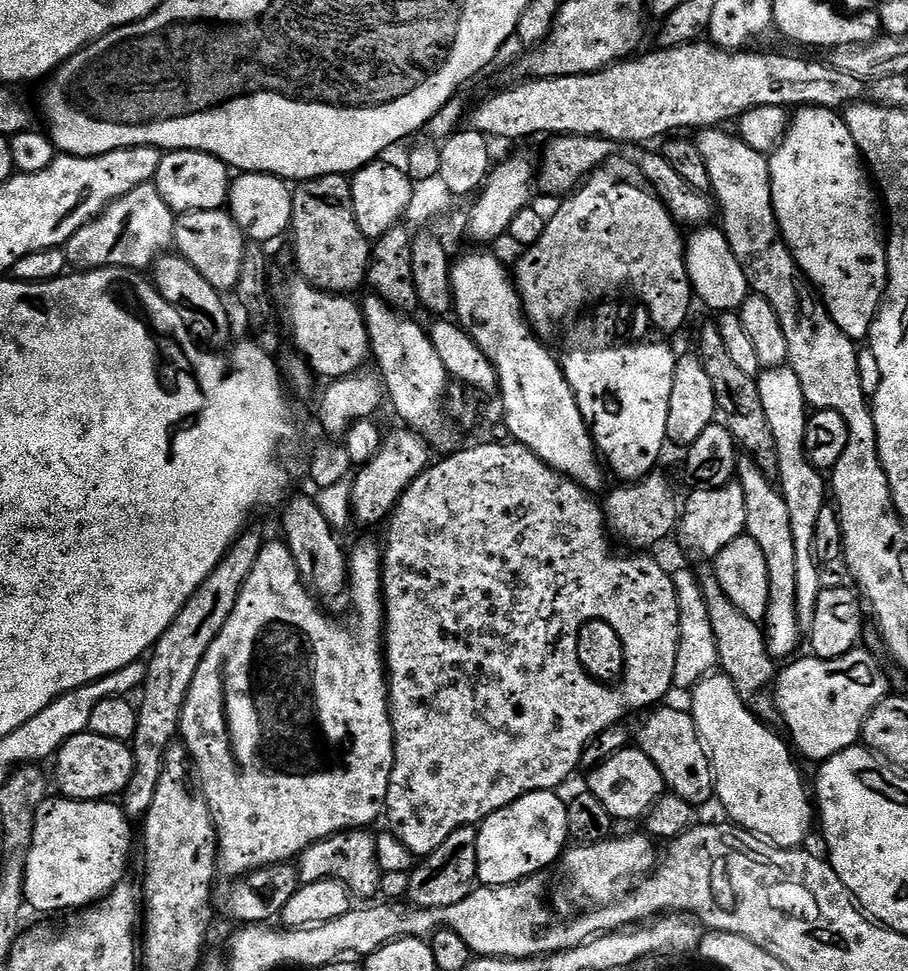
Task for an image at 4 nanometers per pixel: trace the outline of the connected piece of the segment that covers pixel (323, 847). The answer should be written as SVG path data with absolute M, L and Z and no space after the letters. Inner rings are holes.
M353 828L336 836L327 836L311 844L298 857L298 871L301 884L313 884L319 880L337 880L347 886L353 897L368 902L381 895L381 871L378 866L376 836L368 828ZM371 896L376 896L372 897Z

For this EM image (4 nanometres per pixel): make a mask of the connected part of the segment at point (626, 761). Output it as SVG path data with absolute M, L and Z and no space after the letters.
M636 746L623 748L621 752L607 756L587 776L587 791L592 792L594 798L606 806L606 810L610 810L612 819L616 822L636 820L639 816L640 819L647 817L648 811L666 792L662 774L658 774L658 766L654 766L654 762L650 762L650 758L646 758L646 754Z

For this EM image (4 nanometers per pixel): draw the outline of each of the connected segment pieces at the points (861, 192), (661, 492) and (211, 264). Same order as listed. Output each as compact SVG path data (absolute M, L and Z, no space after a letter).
M798 108L791 113L788 121L788 129L779 144L772 149L768 156L768 170L770 182L772 183L772 208L776 211L776 225L780 227L780 234L792 257L799 266L803 279L818 293L832 321L845 332L850 339L857 342L863 341L868 332L872 329L872 318L876 315L877 307L882 299L882 282L888 278L888 249L882 239L882 228L876 225L876 208L878 212L878 196L874 191L873 181L862 163L862 157L854 138L850 138L850 130L846 126L843 115L839 111L830 108Z
M651 472L646 478L621 483L608 497L603 497L605 525L617 541L629 544L632 550L652 550L678 528L678 500L672 484L662 474Z
M198 210L197 212L181 212L176 217L174 226L174 248L190 266L198 269L198 274L217 288L221 294L235 289L240 281L242 270L242 254L246 237L241 228L234 222L231 212L227 210Z

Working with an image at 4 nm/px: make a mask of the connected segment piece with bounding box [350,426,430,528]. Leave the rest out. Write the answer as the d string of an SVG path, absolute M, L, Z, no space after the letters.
M400 426L397 432L388 432L384 437L384 444L368 464L359 465L356 477L350 480L352 486L352 519L364 528L372 528L375 524L383 525L392 515L397 502L402 498L404 489L417 480L429 467L429 441L419 432Z

